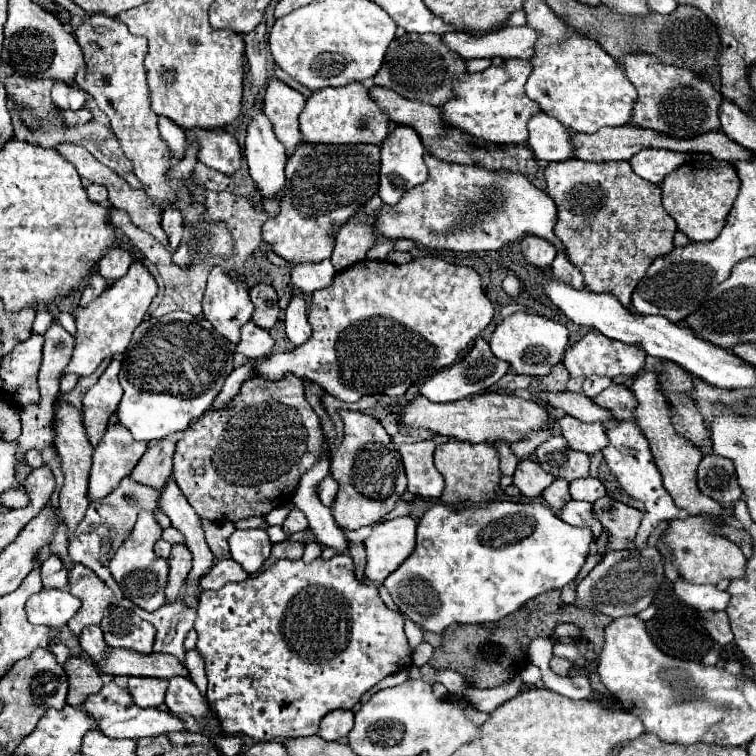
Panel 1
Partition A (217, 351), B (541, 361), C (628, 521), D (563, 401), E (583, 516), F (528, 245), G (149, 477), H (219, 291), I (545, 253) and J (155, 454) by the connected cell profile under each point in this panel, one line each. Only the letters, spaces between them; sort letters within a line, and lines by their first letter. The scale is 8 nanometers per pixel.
A
B
C
D
E
F I
G J
H

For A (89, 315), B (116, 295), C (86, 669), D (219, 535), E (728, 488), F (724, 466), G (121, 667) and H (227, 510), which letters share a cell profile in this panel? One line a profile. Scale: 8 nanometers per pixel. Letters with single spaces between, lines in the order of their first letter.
A B
C
D
E F
G
H

